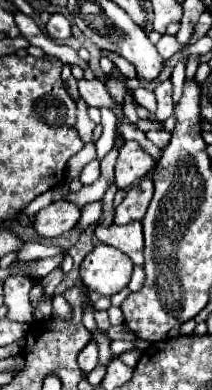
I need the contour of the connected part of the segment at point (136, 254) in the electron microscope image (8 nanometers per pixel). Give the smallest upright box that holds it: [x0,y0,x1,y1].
[95,221,143,265]

